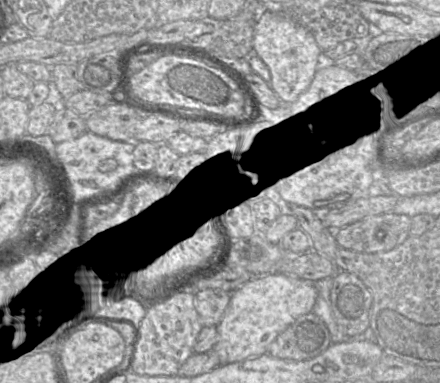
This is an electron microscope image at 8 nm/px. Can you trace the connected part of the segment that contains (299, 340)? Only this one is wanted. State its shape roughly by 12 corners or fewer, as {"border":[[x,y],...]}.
{"border":[[312,311],[298,317],[268,353],[303,361],[332,344]]}

